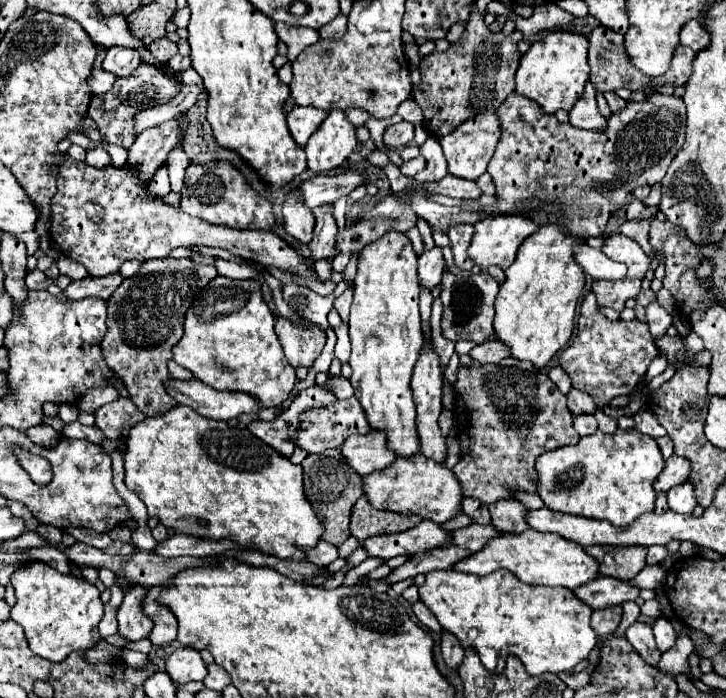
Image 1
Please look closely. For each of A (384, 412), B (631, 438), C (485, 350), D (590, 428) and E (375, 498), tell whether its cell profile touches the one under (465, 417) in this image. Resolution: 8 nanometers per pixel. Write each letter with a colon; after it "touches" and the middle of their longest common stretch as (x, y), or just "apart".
A: apart
B: touches (545, 453)
C: touches (490, 363)
D: touches (574, 427)
E: touches (458, 482)

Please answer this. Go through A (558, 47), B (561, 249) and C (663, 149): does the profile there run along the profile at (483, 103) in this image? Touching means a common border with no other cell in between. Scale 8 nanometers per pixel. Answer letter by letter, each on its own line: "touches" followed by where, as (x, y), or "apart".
A: touches (516, 72)
B: apart
C: touches (504, 100)

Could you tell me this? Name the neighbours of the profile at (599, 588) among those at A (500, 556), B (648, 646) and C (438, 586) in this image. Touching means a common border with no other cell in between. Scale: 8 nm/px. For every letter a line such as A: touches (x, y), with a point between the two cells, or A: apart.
A: touches (586, 583)
B: apart
C: touches (582, 601)

